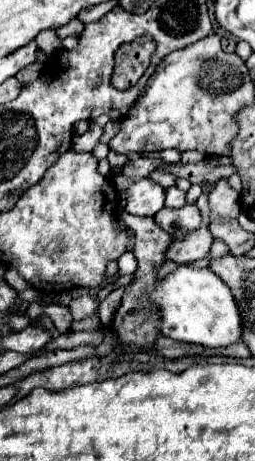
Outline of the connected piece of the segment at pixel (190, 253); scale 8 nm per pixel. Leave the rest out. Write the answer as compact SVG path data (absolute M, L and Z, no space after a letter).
M204 183L203 191L196 202L196 206L202 217L201 228L187 232L183 238L171 240L167 248L167 260L173 260L177 264L191 264L205 260L209 256L209 248L213 244L213 236L209 232L209 193L214 188L214 184Z

